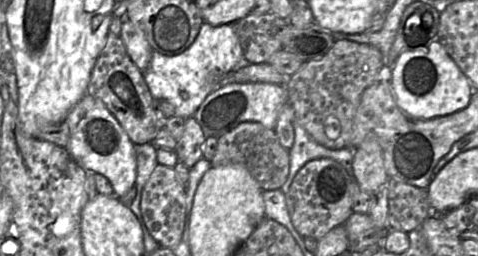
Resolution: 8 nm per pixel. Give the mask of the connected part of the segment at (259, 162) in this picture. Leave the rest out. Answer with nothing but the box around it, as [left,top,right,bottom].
[212,122,290,191]

